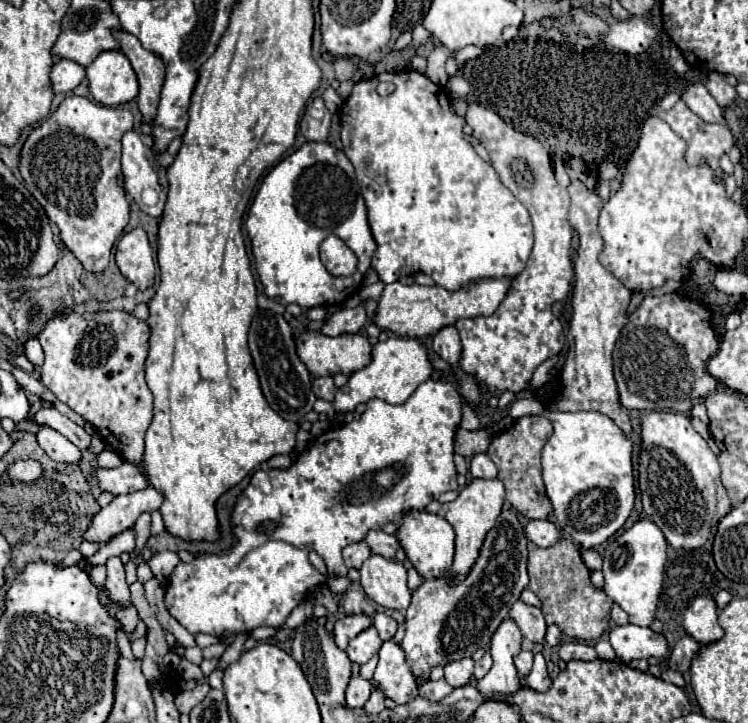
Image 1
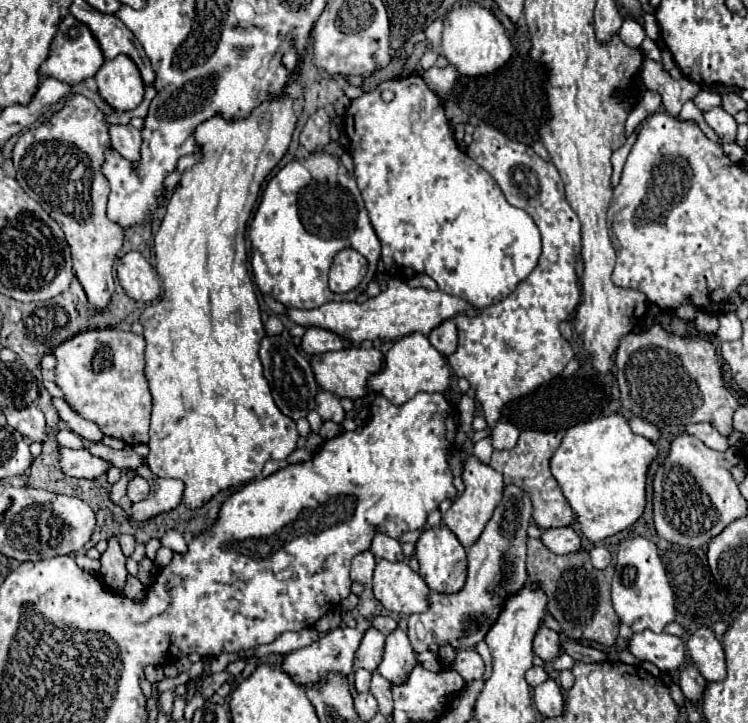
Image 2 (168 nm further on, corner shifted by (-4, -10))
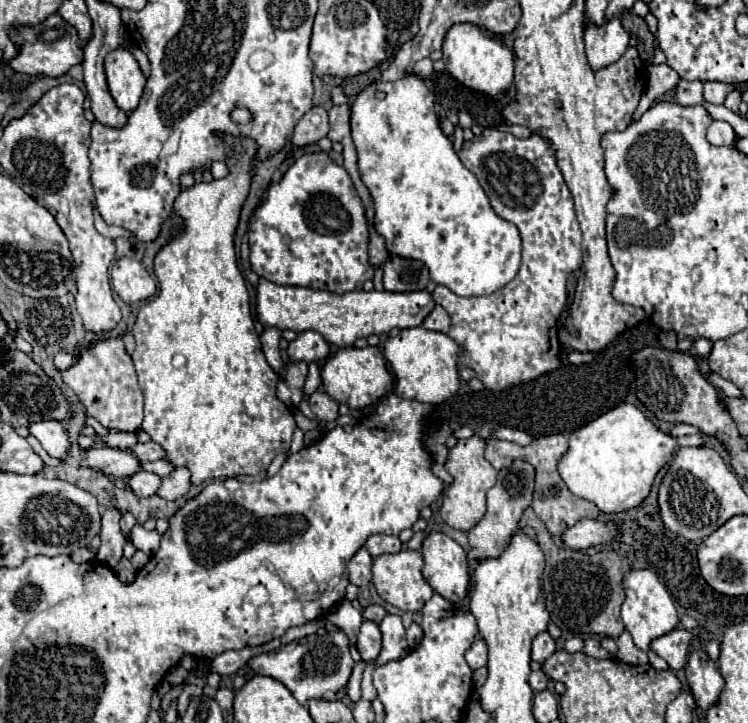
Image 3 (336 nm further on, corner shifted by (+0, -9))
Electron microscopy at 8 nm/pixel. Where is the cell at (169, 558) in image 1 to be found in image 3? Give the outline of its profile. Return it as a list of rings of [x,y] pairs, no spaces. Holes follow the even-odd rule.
[[[139,523],[131,529],[129,539],[131,539],[131,543],[133,543],[139,551],[147,553],[149,557],[153,557],[153,555],[159,551],[159,533],[157,533],[157,531],[147,531],[147,529],[145,529],[143,525],[139,525]]]

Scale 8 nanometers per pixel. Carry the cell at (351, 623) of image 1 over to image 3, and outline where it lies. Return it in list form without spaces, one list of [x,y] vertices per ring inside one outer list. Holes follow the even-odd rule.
[[[335,629],[325,635],[307,635],[303,639],[281,645],[279,649],[273,649],[269,653],[259,653],[251,657],[247,663],[245,679],[251,679],[255,675],[277,679],[293,693],[293,697],[301,705],[307,705],[309,699],[321,699],[329,691],[337,693],[339,689],[345,689],[353,665],[355,661],[349,655],[349,639],[341,629]]]

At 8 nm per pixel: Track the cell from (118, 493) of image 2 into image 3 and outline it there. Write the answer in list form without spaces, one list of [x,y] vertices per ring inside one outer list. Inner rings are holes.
[[[159,459],[159,461],[153,461],[153,463],[143,463],[143,469],[165,477],[165,475],[169,475],[175,469],[175,465],[169,459]]]

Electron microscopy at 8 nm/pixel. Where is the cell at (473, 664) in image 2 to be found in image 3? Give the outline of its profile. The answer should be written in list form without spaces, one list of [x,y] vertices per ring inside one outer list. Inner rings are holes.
[[[483,639],[473,641],[473,645],[469,647],[469,651],[465,653],[465,661],[469,663],[471,669],[479,669],[487,663],[487,643]]]

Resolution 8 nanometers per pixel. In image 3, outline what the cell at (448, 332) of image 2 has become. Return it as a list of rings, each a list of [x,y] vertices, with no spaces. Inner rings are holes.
[[[435,305],[435,309],[425,317],[423,321],[423,327],[425,329],[431,329],[431,331],[441,331],[441,333],[447,333],[449,331],[449,315],[447,311],[441,307],[441,305]]]

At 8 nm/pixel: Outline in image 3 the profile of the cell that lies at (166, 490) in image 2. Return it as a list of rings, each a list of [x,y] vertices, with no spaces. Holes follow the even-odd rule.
[[[177,467],[171,475],[163,477],[163,483],[161,483],[157,495],[161,495],[163,499],[169,499],[169,501],[175,501],[175,499],[185,497],[185,493],[187,493],[189,487],[191,487],[189,477],[191,477],[191,471],[189,471],[189,469]]]

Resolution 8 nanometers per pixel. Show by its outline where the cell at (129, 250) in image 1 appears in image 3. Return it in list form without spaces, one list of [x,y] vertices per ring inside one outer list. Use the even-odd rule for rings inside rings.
[[[119,259],[111,269],[111,285],[125,303],[145,301],[155,295],[157,287],[147,269],[135,259]]]

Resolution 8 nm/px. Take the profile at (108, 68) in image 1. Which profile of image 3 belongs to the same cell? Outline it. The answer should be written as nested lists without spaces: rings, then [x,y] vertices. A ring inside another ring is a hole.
[[[119,47],[107,53],[105,73],[109,91],[123,111],[133,111],[139,105],[145,87],[145,75],[129,49]]]

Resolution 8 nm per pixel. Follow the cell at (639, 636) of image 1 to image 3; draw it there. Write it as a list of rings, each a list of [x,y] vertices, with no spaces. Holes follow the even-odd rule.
[[[679,627],[679,629],[673,629],[671,633],[655,639],[651,643],[651,647],[653,647],[653,651],[657,655],[661,655],[669,663],[671,669],[679,671],[685,665],[687,655],[689,655],[693,643],[695,643],[693,633],[683,629],[683,627]]]

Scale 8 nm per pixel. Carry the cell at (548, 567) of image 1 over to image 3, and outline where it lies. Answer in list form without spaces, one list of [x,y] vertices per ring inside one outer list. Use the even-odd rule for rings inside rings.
[[[531,507],[523,511],[519,519],[519,527],[533,527],[537,531],[537,543],[545,553],[545,571],[543,571],[543,591],[547,595],[547,611],[551,613],[551,621],[557,627],[563,627],[563,635],[583,635],[597,633],[607,637],[619,637],[623,633],[621,621],[621,603],[625,601],[623,593],[623,569],[631,569],[629,559],[617,555],[611,549],[599,551],[595,555],[587,555],[583,551],[557,547],[543,521],[535,515]]]

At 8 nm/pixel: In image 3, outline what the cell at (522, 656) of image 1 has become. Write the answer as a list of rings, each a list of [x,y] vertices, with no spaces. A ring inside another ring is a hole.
[[[539,669],[539,671],[531,671],[531,677],[529,677],[529,685],[533,691],[543,691],[547,689],[547,683],[549,683],[549,677]]]

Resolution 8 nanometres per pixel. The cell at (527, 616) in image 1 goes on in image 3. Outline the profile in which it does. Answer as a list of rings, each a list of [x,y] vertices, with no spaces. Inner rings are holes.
[[[543,631],[543,633],[539,633],[535,639],[533,639],[533,649],[531,649],[531,659],[533,661],[537,661],[537,663],[543,663],[547,657],[551,657],[553,653],[555,653],[555,641],[553,641],[553,637],[547,633],[547,631]]]

